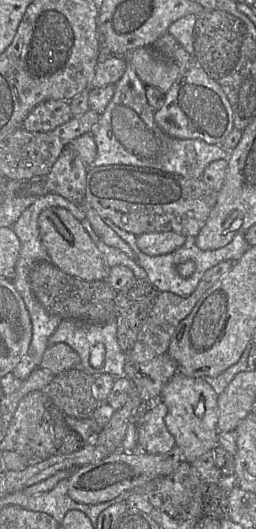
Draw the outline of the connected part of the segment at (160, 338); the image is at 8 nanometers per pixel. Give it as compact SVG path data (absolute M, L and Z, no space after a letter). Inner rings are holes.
M222 261L208 269L203 274L193 294L188 298L182 298L172 292L160 292L156 304L143 325L134 347L127 355L128 360L134 363L143 364L167 354L172 336L180 322L189 316L202 295L219 279L226 275L235 263L236 262L233 261Z

